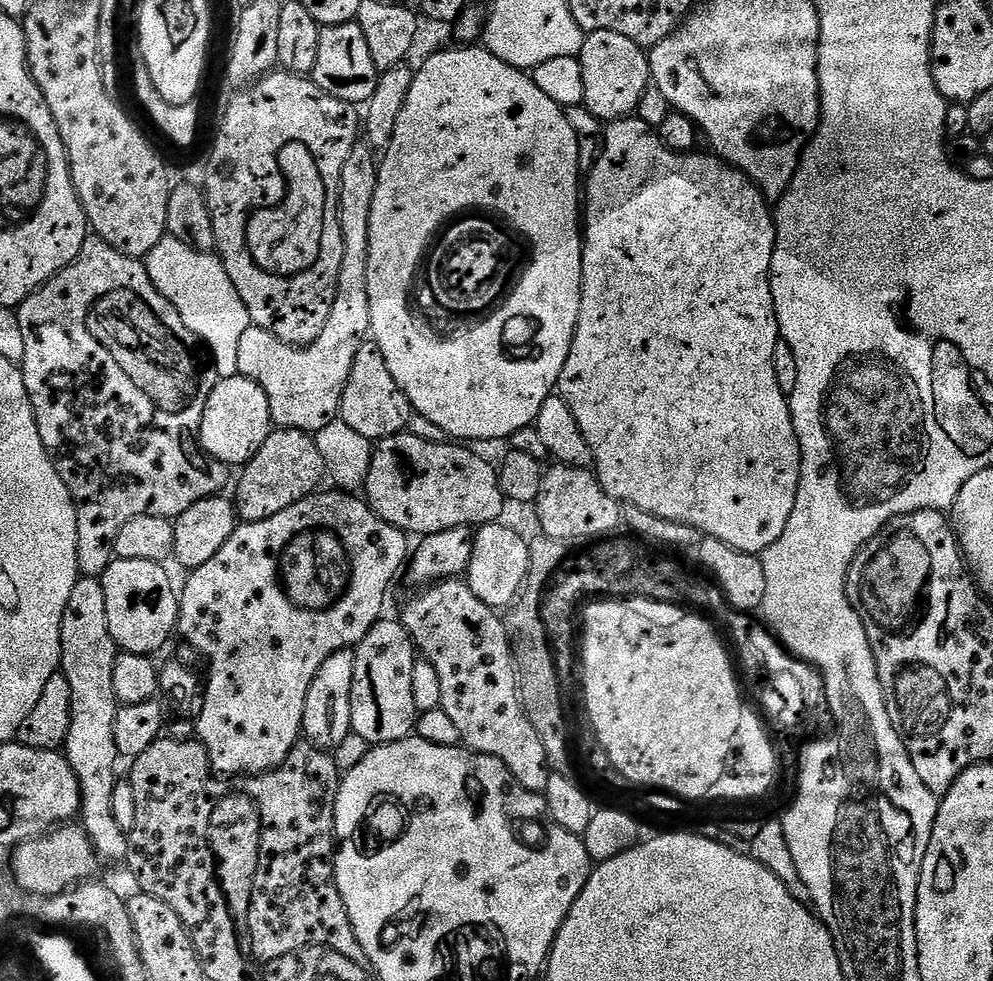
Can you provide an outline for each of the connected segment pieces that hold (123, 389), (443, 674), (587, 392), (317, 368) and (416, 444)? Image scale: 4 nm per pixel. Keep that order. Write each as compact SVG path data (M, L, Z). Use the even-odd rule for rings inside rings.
M95 234L89 235L88 241L82 246L80 256L73 264L66 266L54 278L47 280L47 282L45 282L36 292L31 292L30 295L20 303L20 307L15 309L15 313L18 318L18 326L22 326L22 339L26 346L26 354L21 358L18 367L20 373L24 376L24 381L26 382L26 394L30 398L32 409L34 410L34 418L38 422L38 434L42 434L42 446L46 446L49 458L54 462L54 466L58 470L62 482L66 482L66 486L72 495L72 501L76 504L76 513L78 514L78 566L80 567L80 574L81 576L94 576L99 578L104 575L104 571L109 568L114 559L118 530L122 530L122 526L126 526L126 522L130 522L130 518L138 518L139 516L166 516L169 518L175 518L183 514L186 510L190 510L190 506L194 506L194 502L202 502L206 498L210 498L211 496L215 496L225 491L224 487L228 484L228 472L230 472L229 465L219 462L210 463L209 457L200 446L200 427L202 426L204 411L206 410L206 402L210 398L214 386L219 380L221 380L221 378L216 372L215 366L210 359L208 348L201 343L199 337L187 328L175 306L163 297L155 288L155 284L151 281L145 261L134 256L122 254L118 250L114 250L114 246L110 246Z
M460 578L441 580L417 592L420 593L417 596L410 597L405 602L404 613L399 613L398 619L410 634L412 643L416 645L419 655L427 660L429 664L434 665L438 670L438 678L442 682L442 702L440 703L440 707L446 710L447 716L452 719L454 727L458 729L460 744L465 748L472 749L473 752L481 752L487 756L498 758L507 766L508 773L512 775L513 780L517 784L521 784L528 792L539 792L543 794L548 785L548 777L550 775L546 750L542 746L542 738L538 738L538 730L534 730L534 726L530 726L530 718L526 718L524 707L520 705L516 659L512 657L512 639L508 636L508 627L505 626L501 613L497 609L486 606L486 602L482 602L482 598L478 598L478 594L474 594L474 590L470 590L468 583Z
M635 115L624 117L622 120L613 120L607 125L604 132L604 149L592 168L592 173L587 173L586 187L582 192L582 235L584 238L584 289L582 290L582 302L580 303L580 317L574 334L574 342L570 354L566 358L566 366L562 366L558 394L574 410L574 418L578 418L578 426L582 430L582 438L592 451L592 463L596 476L600 479L601 486L610 494L610 498L623 502L625 505L633 504L638 510L646 510L646 514L655 514L658 518L666 518L670 521L678 521L694 526L698 531L710 538L718 538L718 542L726 542L726 546L734 546L734 550L762 554L778 538L782 538L782 530L786 530L786 522L790 522L790 514L794 514L794 498L798 498L798 486L800 485L800 443L794 430L792 421L792 406L789 397L778 386L778 378L774 374L774 350L782 343L780 339L780 327L774 310L774 294L770 290L770 262L776 245L776 221L773 209L769 201L764 199L760 189L749 176L733 164L728 164L715 154L707 151L693 150L691 152L675 152L661 142L659 135L646 122L642 122Z
M357 146L350 150L350 158L346 158L346 166L342 166L340 171L338 222L344 243L342 270L338 270L340 281L336 301L322 334L318 334L312 344L303 346L282 342L274 334L255 326L242 335L237 370L239 375L258 382L258 386L266 390L276 428L293 428L315 434L322 430L322 426L330 426L330 422L339 417L342 394L354 366L354 354L358 354L372 332L368 293L370 206L376 203L376 187L381 170L377 153L371 147Z
M407 430L379 441L373 447L370 474L363 487L363 491L368 492L367 504L386 522L406 534L416 535L416 538L433 536L439 531L454 530L456 527L497 523L505 503L497 465L483 460L468 448L471 447L460 442L426 442L426 438L418 438Z

